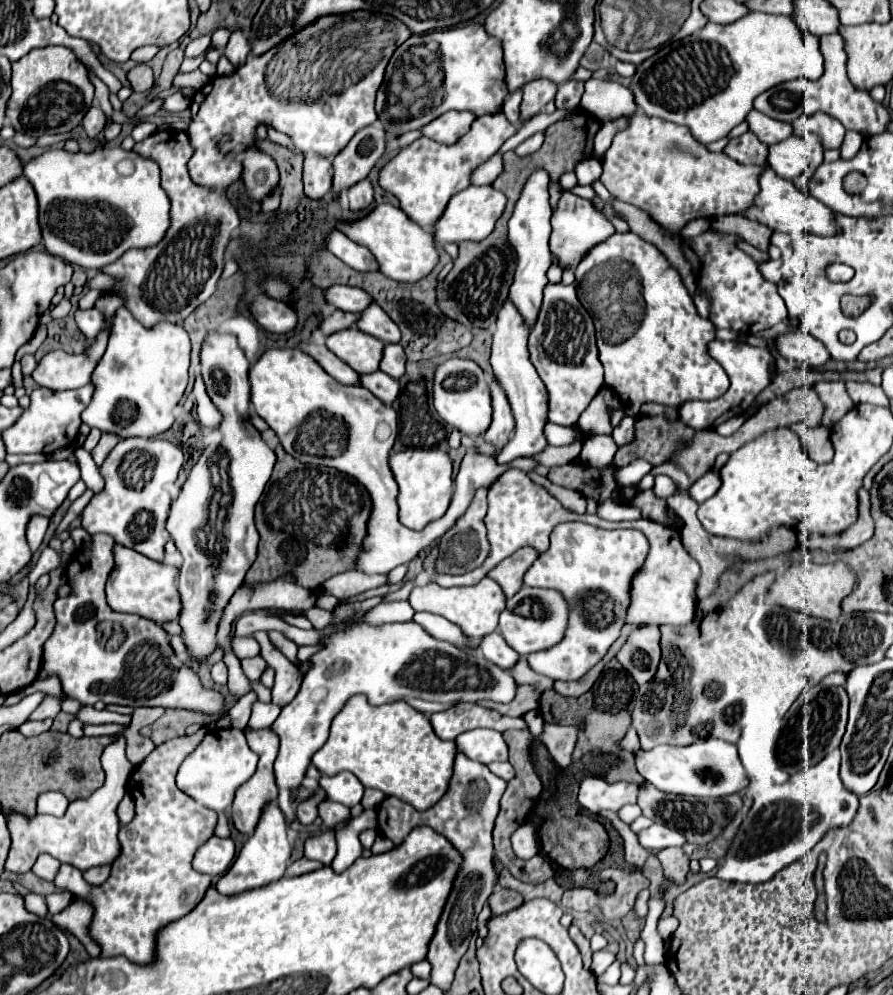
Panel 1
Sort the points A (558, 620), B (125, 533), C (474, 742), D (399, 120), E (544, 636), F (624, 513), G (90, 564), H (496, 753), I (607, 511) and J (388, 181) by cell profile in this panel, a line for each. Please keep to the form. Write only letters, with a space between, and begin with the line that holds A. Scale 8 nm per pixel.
A E
B
C H
D
F I
G
J

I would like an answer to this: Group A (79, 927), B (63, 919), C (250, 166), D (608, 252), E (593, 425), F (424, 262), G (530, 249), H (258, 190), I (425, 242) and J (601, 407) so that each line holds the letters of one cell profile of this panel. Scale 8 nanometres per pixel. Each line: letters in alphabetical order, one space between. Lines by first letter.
A B
C H
D
E J
F I
G

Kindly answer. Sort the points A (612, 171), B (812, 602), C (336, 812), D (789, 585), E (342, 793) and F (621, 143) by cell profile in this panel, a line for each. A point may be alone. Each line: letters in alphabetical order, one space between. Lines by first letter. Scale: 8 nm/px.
A F
B D
C
E

